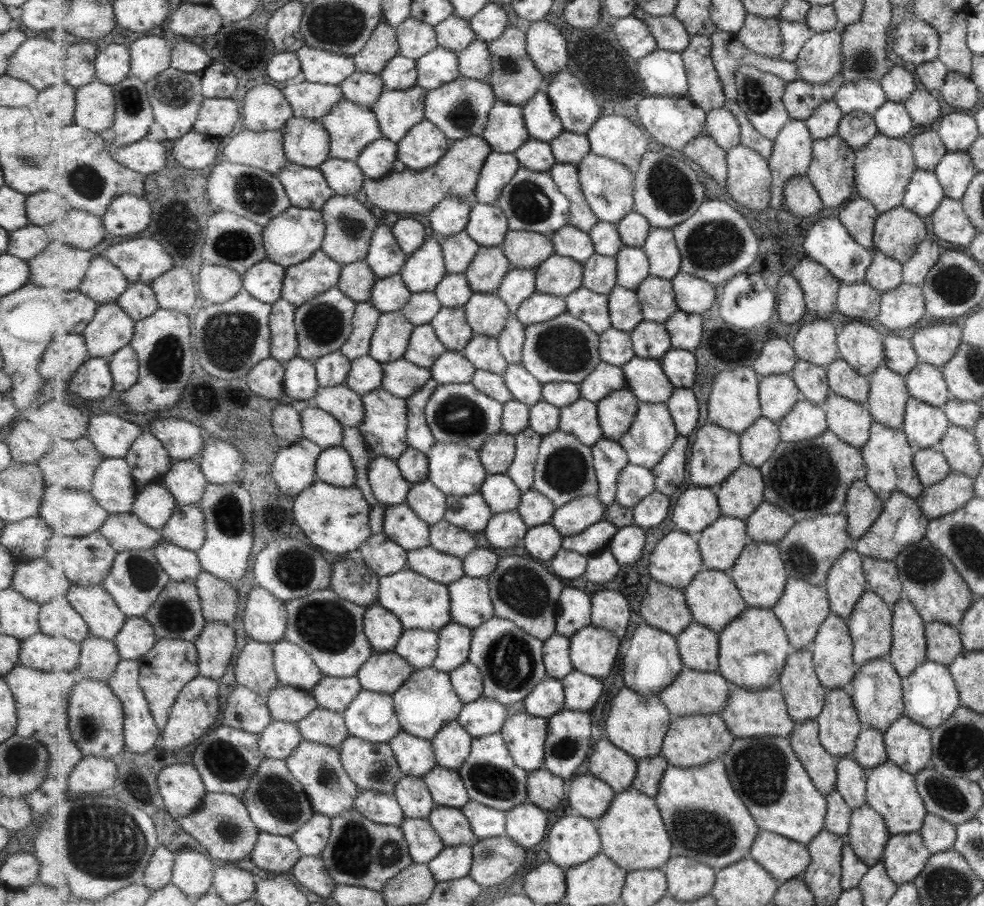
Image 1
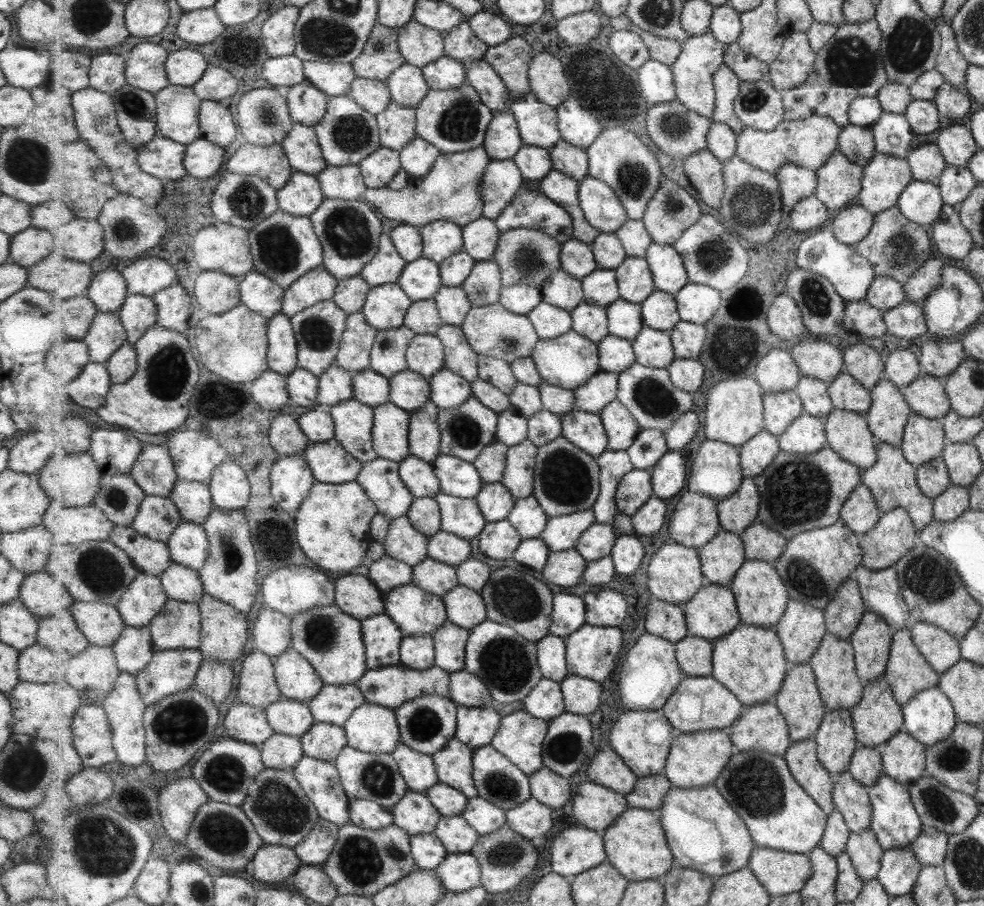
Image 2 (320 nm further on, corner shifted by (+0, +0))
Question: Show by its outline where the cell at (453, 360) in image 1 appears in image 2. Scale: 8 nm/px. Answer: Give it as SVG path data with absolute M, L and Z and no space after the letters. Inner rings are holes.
M446 367L431 376L429 381L432 384L430 400L437 404L439 409L457 408L473 396L472 383Z

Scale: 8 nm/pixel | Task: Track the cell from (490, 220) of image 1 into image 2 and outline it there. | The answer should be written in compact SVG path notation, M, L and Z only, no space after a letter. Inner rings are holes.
M483 216L464 226L463 250L477 261L493 259L502 233L495 220Z

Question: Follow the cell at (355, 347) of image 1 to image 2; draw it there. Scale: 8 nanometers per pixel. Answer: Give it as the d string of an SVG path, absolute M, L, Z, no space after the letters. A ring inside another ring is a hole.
M363 311L350 314L335 364L353 373L369 369L378 332L377 327L368 323Z

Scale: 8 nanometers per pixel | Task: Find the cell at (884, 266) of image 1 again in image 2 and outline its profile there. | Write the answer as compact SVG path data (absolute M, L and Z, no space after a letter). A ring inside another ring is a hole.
M877 276L873 278L867 296L863 299L871 303L877 310L889 310L905 300L905 293L902 289L902 283L897 282L896 279Z

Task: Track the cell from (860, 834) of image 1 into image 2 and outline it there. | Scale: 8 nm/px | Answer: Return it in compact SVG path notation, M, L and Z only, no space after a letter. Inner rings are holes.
M867 828L860 833L849 833L845 853L853 862L857 875L863 882L876 879L883 850L872 830Z

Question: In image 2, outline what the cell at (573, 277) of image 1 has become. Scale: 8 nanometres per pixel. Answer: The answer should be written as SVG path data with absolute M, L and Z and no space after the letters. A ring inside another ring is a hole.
M559 269L540 287L544 301L559 306L563 310L572 311L584 302L584 283L568 271Z

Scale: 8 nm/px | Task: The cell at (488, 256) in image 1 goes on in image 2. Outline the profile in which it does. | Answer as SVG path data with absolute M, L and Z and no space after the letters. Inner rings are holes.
M494 259L476 261L476 265L462 287L475 306L489 306L500 302L502 289L501 267Z

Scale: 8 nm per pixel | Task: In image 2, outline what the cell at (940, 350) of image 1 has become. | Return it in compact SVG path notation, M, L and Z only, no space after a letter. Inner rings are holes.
M943 339L941 342L925 342L916 350L921 373L929 376L947 376L963 361L964 352L960 341Z

